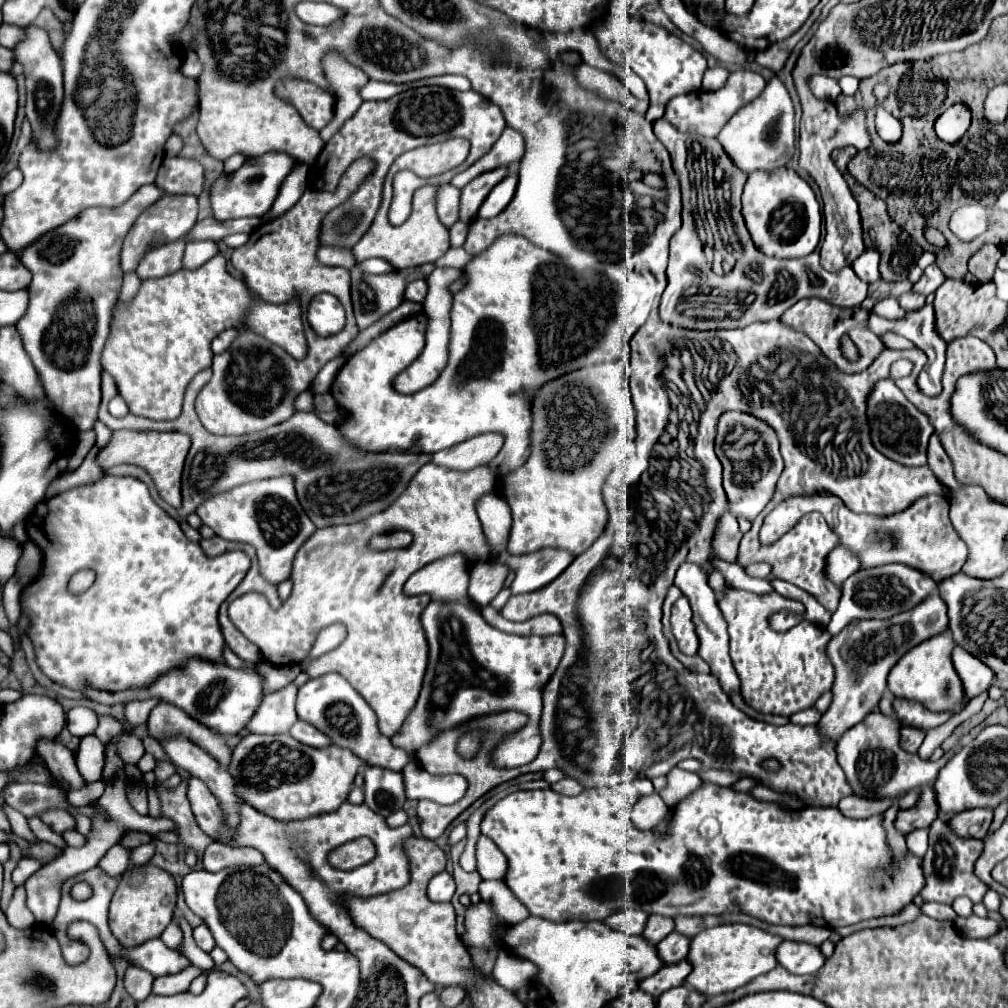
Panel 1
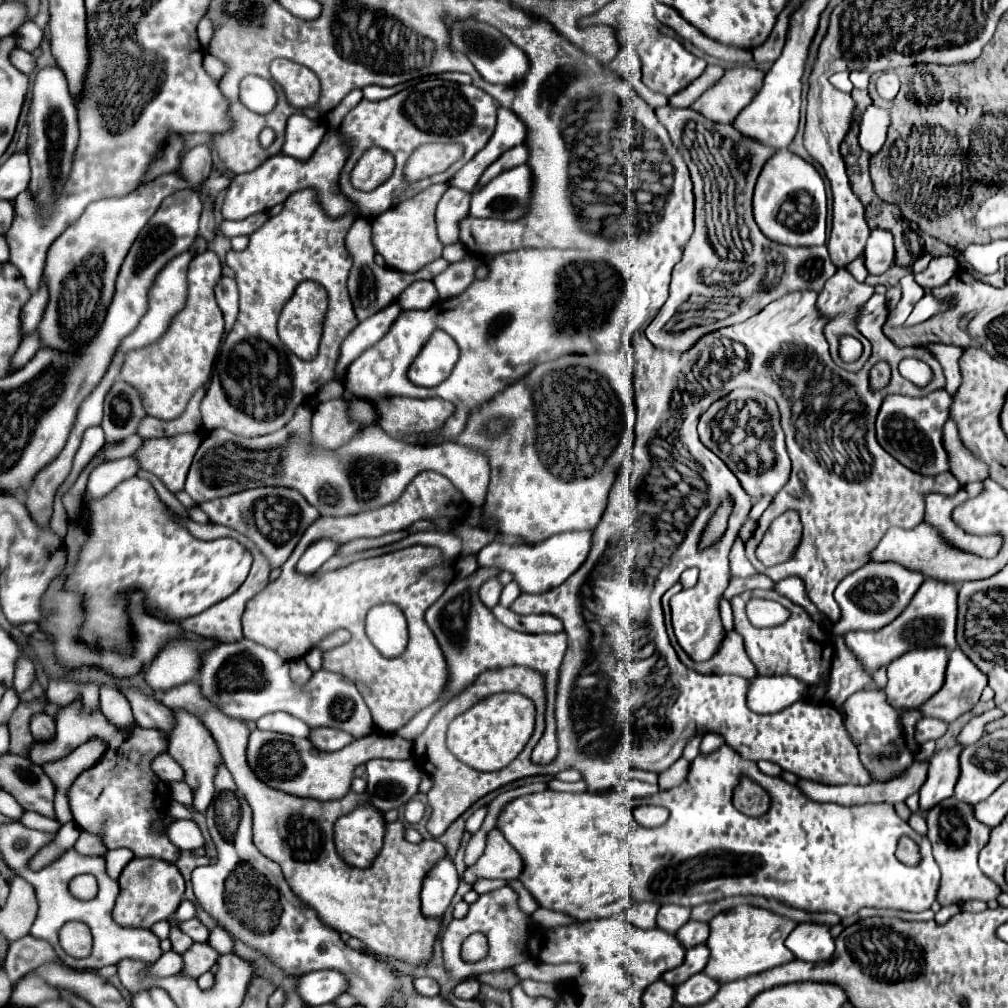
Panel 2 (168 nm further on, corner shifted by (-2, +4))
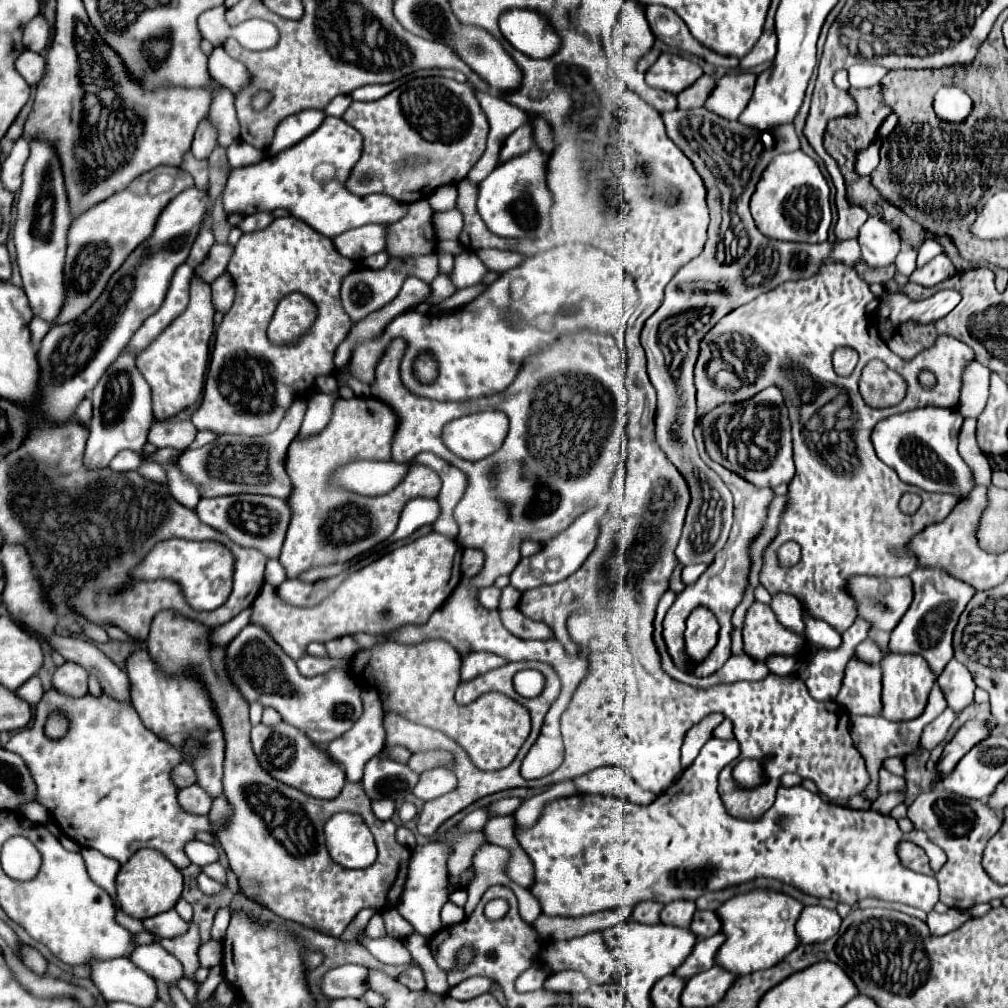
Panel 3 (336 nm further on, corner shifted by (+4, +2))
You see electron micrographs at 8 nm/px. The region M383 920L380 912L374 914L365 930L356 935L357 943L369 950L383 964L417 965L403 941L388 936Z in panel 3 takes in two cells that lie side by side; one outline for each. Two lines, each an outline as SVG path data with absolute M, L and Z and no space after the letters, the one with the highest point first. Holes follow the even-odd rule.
M377 912L373 915L373 917L369 920L368 924L365 927L364 937L366 939L378 939L387 936L386 925L384 924L384 918L382 918L381 913Z
M360 931L355 940L383 964L417 965L403 941L388 935L374 940L366 939L363 934L364 932Z

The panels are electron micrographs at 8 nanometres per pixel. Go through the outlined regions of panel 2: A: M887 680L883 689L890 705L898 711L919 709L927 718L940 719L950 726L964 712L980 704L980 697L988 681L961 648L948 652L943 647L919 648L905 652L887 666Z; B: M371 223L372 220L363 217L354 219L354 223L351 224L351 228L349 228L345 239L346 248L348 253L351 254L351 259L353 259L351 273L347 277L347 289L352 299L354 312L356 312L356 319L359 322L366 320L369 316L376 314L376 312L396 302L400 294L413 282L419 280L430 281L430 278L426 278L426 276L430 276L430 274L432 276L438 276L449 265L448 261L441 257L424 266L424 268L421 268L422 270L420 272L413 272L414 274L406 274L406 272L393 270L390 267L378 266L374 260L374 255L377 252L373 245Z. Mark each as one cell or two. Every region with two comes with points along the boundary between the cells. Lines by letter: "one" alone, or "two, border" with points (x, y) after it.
A: two, border (949, 652), (943, 684), (919, 708)
B: one

